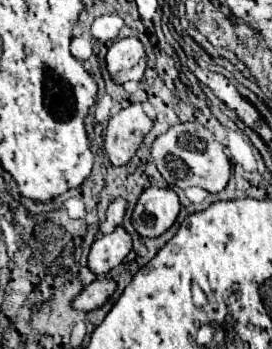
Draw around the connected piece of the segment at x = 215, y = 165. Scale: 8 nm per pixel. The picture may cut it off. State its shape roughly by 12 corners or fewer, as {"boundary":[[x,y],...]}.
{"boundary":[[198,123],[152,143],[162,177],[220,193],[230,177],[222,145]]}

